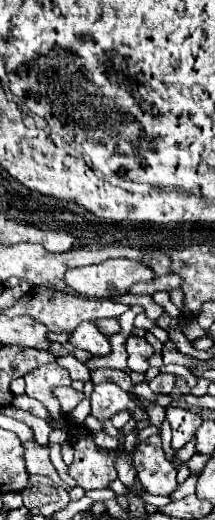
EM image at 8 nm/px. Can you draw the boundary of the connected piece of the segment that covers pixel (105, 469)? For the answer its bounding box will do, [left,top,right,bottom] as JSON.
[68,434,116,490]

